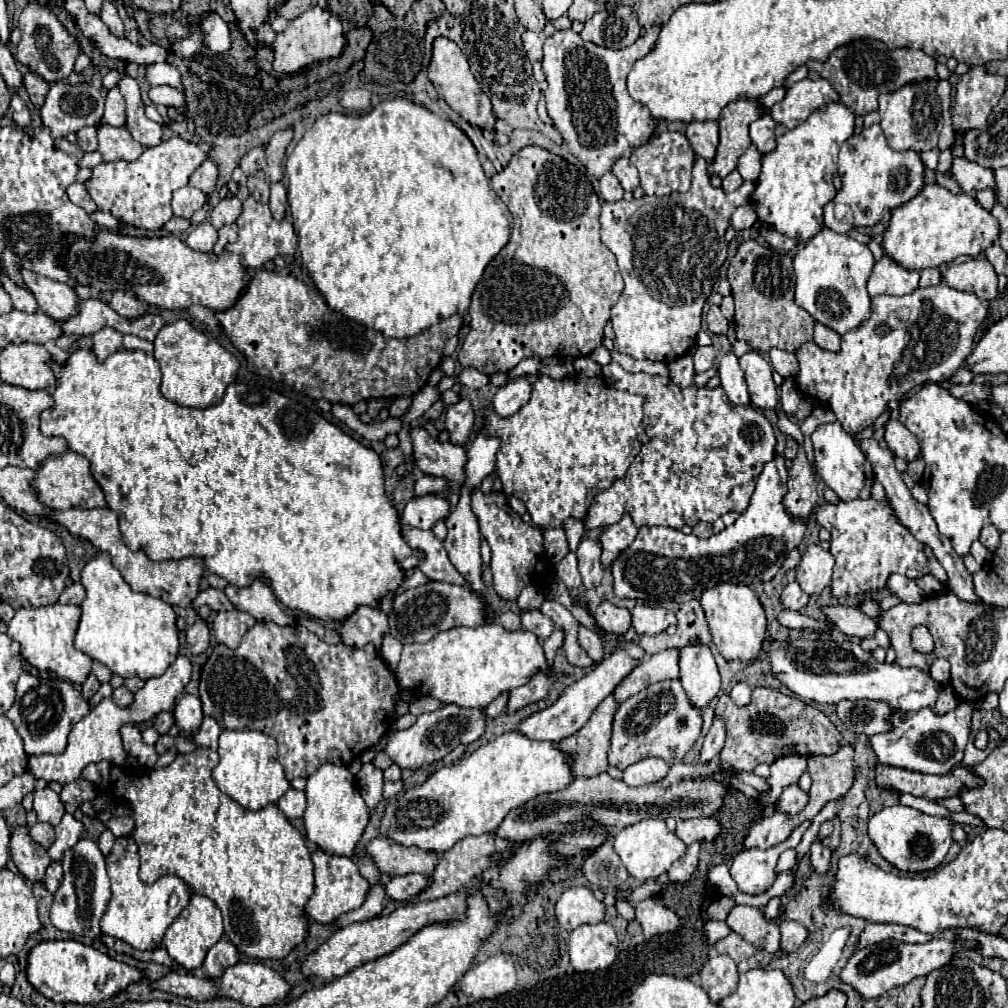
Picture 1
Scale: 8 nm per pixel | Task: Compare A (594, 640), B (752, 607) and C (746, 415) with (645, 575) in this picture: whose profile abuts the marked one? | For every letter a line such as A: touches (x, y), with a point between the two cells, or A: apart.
A: apart
B: touches (721, 582)
C: touches (755, 485)

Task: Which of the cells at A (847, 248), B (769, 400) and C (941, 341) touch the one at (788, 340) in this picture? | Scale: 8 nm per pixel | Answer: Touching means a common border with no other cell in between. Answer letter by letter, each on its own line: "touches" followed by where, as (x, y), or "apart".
A: touches (794, 292)
B: touches (759, 351)
C: touches (803, 343)

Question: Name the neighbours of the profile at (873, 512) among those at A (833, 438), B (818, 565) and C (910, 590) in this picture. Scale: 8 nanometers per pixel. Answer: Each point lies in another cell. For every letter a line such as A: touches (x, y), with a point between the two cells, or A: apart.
A: touches (855, 498)
B: touches (833, 568)
C: touches (902, 576)

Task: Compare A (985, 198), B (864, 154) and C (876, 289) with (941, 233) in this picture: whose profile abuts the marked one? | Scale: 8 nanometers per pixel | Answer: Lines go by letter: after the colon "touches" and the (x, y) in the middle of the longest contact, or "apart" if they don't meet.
A: touches (979, 204)
B: touches (908, 199)
C: touches (900, 265)

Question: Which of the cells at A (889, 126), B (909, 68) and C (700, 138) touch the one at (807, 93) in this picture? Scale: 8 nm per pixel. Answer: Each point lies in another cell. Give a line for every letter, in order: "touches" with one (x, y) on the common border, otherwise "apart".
A: apart
B: touches (832, 86)
C: apart

